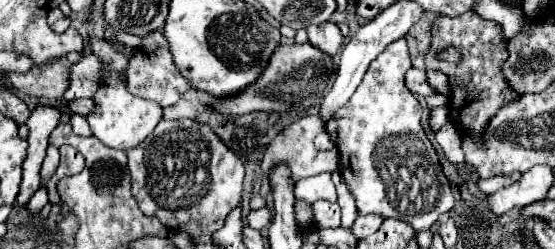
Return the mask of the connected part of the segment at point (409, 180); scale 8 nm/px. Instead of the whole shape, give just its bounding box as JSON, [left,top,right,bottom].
[333,39,455,231]

